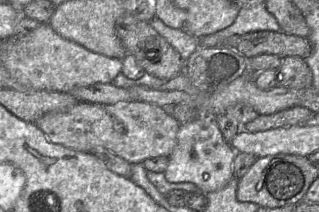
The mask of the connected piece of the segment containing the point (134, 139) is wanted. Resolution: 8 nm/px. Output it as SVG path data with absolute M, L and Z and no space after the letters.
M135 100L112 105L79 101L69 110L49 112L34 123L52 143L80 152L105 148L131 164L158 156L169 157L181 126L168 108Z

